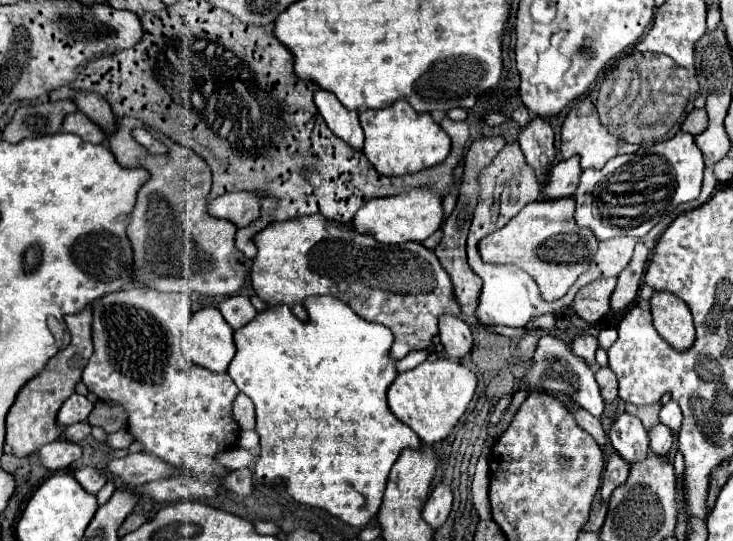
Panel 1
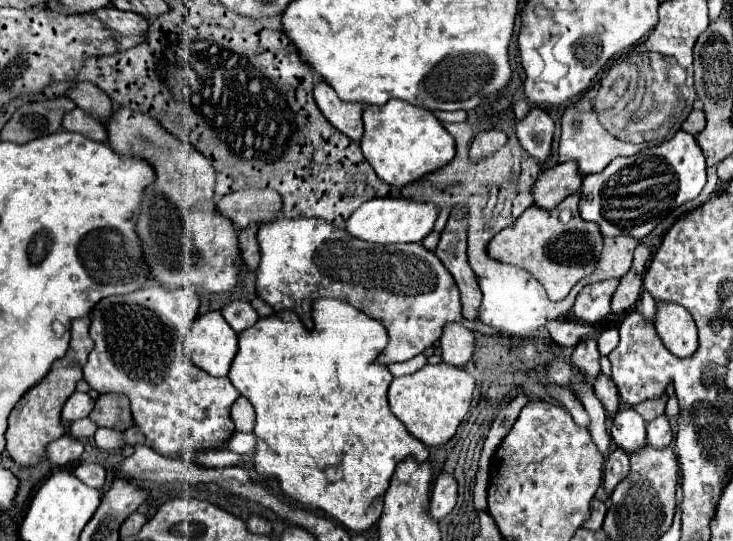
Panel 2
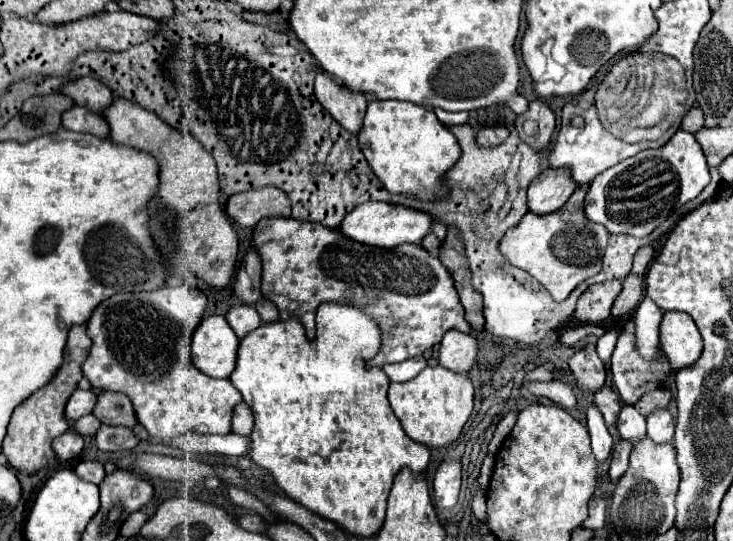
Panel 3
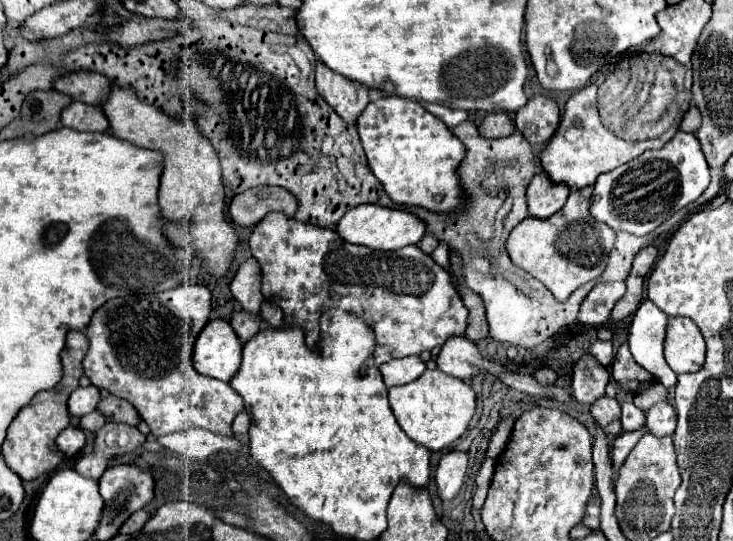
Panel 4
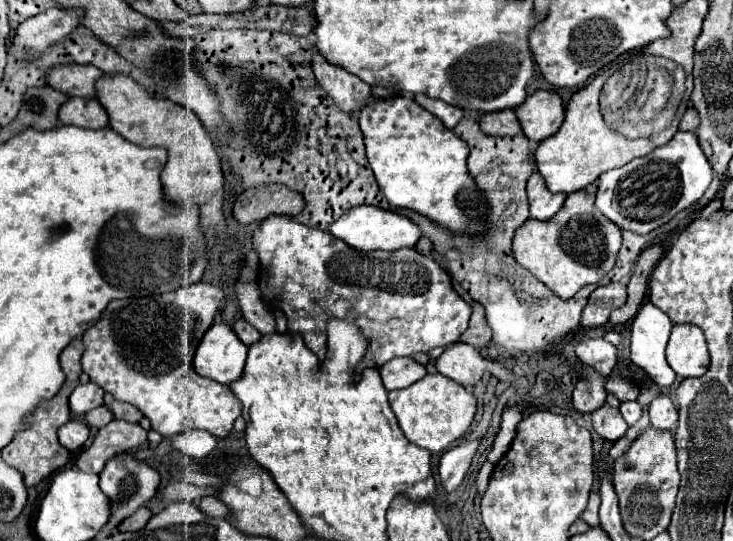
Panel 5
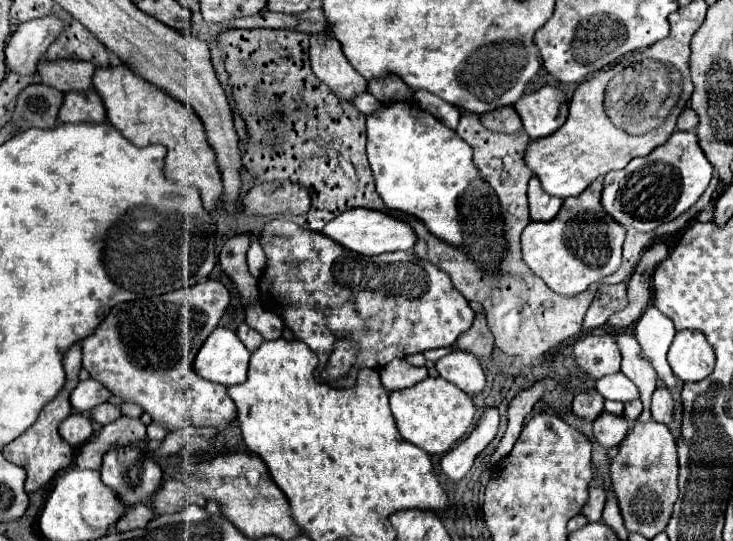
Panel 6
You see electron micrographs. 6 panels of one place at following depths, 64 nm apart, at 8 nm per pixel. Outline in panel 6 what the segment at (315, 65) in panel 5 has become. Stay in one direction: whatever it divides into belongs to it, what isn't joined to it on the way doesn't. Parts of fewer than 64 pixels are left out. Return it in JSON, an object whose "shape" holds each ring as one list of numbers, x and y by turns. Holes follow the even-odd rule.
{"shape":[[324,32,310,34,310,64,312,72,342,98,354,98,366,90,364,76,344,60,336,40,328,40]]}

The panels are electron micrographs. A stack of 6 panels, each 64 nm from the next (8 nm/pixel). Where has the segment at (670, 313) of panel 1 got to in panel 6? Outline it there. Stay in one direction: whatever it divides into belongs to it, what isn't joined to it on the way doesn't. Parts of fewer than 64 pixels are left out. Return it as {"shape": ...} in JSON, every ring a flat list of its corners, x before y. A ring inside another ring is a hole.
{"shape":[[682,330,676,334,670,346,668,362,682,382,696,382,712,374,716,354,702,332]]}

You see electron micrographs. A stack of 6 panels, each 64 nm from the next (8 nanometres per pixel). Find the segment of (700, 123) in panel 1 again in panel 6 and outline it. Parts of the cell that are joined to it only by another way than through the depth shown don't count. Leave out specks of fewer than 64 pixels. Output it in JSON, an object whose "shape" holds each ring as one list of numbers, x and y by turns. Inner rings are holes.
{"shape":[[686,108,678,118,678,130,694,130,698,126,698,116,692,108]]}

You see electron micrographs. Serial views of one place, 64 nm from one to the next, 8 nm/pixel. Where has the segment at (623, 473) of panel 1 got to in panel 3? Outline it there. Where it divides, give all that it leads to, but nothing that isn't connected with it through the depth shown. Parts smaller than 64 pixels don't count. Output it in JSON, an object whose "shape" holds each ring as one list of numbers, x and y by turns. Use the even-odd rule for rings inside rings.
{"shape":[[620,440,616,442,614,450,612,450,612,460,610,460,610,478,612,478,612,484,618,482,618,478,622,476,622,472,628,468,628,456,632,452,632,442,630,440]]}

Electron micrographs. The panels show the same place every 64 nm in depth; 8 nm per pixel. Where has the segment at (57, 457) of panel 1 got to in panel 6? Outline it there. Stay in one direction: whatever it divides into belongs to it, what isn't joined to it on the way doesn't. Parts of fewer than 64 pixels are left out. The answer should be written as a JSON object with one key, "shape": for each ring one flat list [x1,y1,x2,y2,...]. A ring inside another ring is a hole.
{"shape":[[70,414,68,418,62,420,60,424,60,436,74,448,84,444,92,436,92,420,86,414]]}

